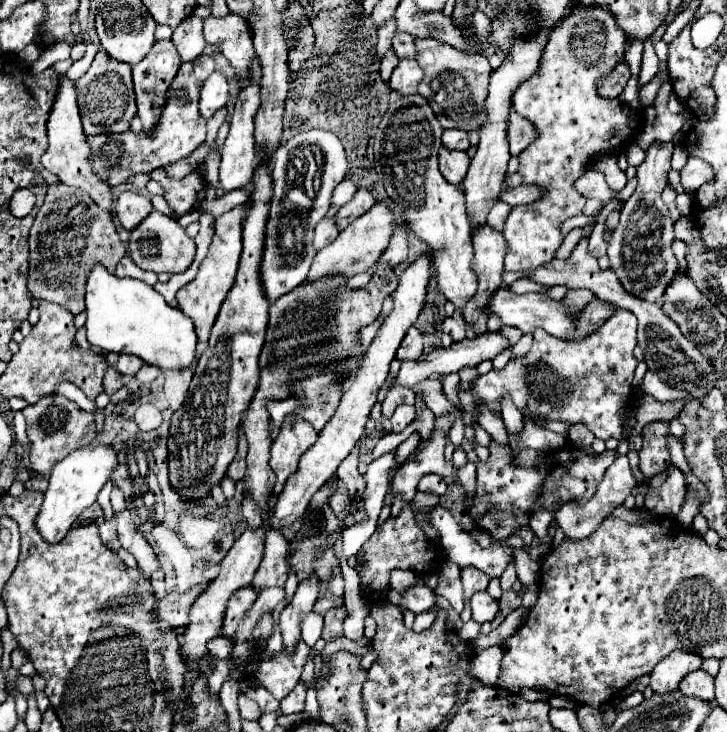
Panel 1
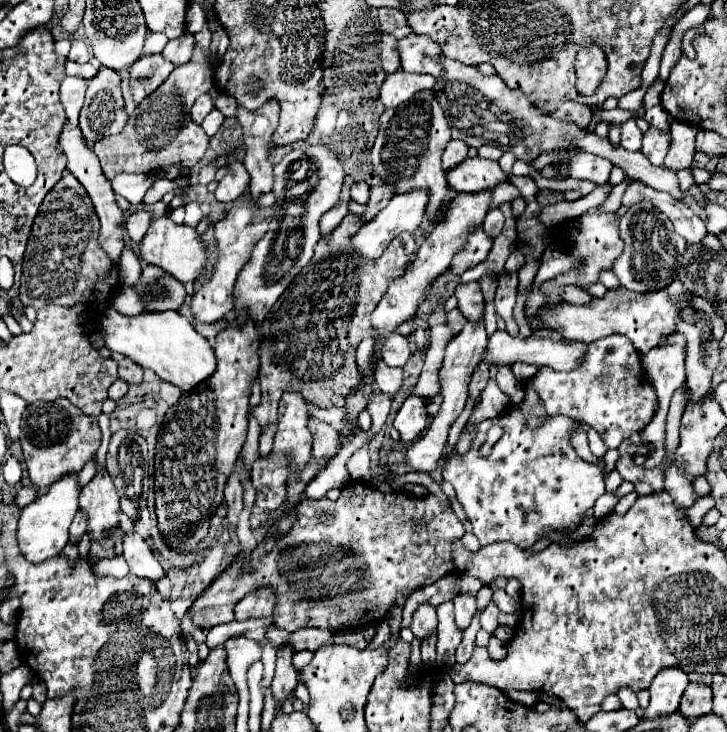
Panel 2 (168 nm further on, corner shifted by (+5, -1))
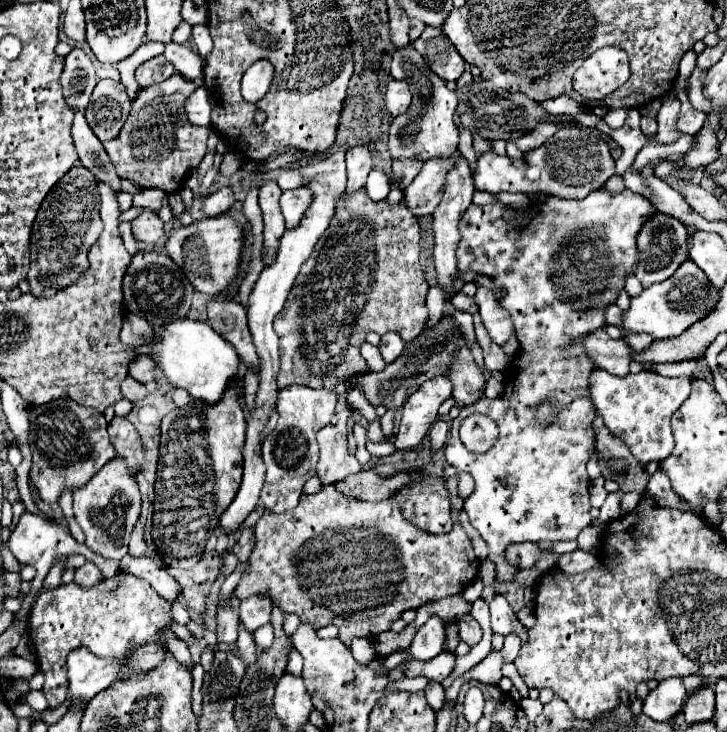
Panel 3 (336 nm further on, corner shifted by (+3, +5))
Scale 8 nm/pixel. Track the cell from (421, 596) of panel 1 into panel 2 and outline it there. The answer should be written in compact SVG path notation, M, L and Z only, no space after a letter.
M419 605L419 609L413 615L413 623L411 623L411 631L413 635L423 641L429 635L433 635L437 629L437 609L433 605Z

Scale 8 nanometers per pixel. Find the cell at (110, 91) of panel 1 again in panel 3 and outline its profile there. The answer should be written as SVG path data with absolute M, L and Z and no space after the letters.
M101 79L95 85L91 103L85 109L85 117L97 139L109 141L121 131L129 109L131 101L125 93L125 87L119 81Z

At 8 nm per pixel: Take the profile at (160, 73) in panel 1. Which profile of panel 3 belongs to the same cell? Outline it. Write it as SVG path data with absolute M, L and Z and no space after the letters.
M157 55L157 57L145 61L143 65L139 65L135 79L143 89L147 89L155 83L161 83L163 79L169 79L173 73L175 73L175 67L163 55Z

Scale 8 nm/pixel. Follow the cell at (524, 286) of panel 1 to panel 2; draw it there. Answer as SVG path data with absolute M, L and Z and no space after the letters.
M569 287L565 293L563 293L563 299L567 299L569 303L575 303L575 305L587 305L593 295L587 293L585 289L579 289L579 287Z

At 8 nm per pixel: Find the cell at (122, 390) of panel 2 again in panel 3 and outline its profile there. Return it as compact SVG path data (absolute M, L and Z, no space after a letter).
M127 377L127 379L121 383L121 393L123 393L125 399L129 399L131 403L135 403L135 401L143 399L145 395L149 395L149 389L147 389L143 383L133 381L131 377Z

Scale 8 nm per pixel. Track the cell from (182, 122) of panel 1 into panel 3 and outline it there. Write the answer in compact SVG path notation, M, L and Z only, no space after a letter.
M175 73L159 85L139 91L121 133L103 143L119 177L133 179L139 187L157 187L167 193L183 187L181 181L185 175L195 169L207 153L209 129L193 127L193 123L185 119L183 103L195 89L197 85L193 81L187 81L183 75Z

